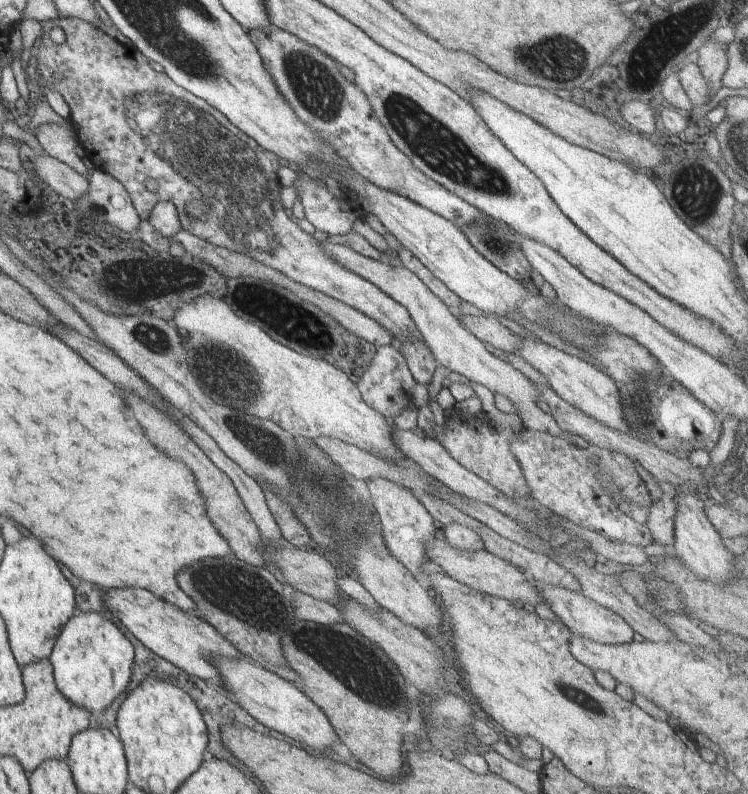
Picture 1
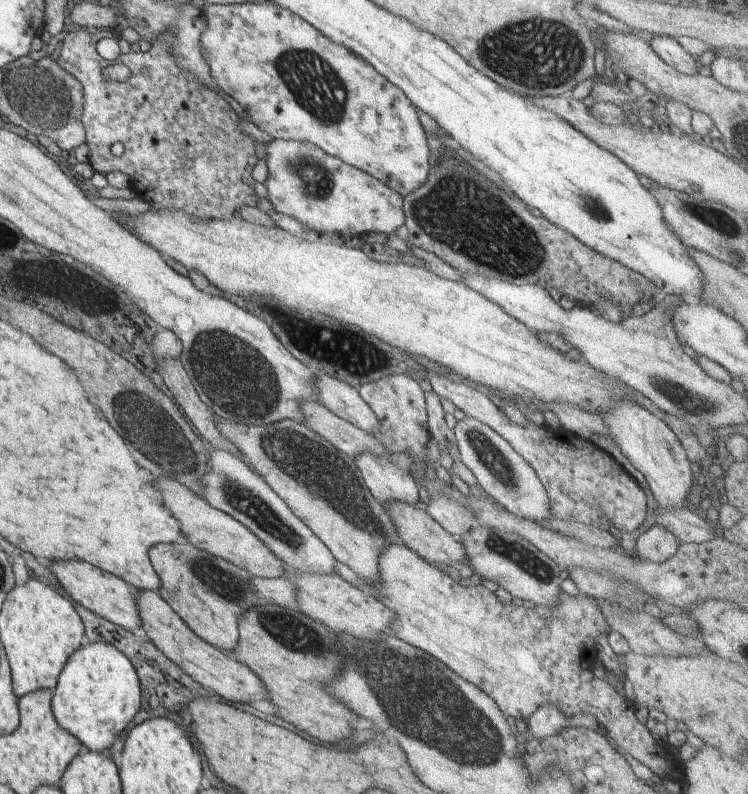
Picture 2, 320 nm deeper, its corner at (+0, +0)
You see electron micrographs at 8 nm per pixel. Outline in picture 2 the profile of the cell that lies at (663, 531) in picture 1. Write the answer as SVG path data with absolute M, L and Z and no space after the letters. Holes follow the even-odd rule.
M659 522L638 537L633 554L640 560L662 564L674 556L679 540Z

